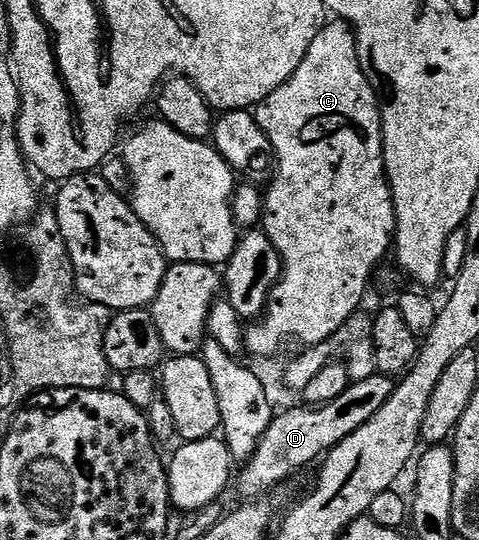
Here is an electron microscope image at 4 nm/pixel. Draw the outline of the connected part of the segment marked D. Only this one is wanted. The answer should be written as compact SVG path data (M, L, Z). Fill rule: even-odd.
M377 372L366 380L352 382L346 388L346 392L342 392L342 396L325 402L322 406L309 408L307 405L300 404L291 410L277 413L272 419L270 428L266 428L266 436L262 436L254 456L243 463L241 470L244 471L241 474L239 471L238 482L240 478L240 490L245 494L243 497L248 500L259 499L263 495L260 494L263 490L268 490L271 486L286 481L295 470L310 465L312 461L315 463L321 456L333 450L339 442L346 440L346 436L350 436L358 428L362 428L362 424L366 424L366 420L370 420L370 416L374 416L374 412L378 412L378 408L382 408L382 404L386 404L386 400L390 400L393 389L393 379L387 374Z

